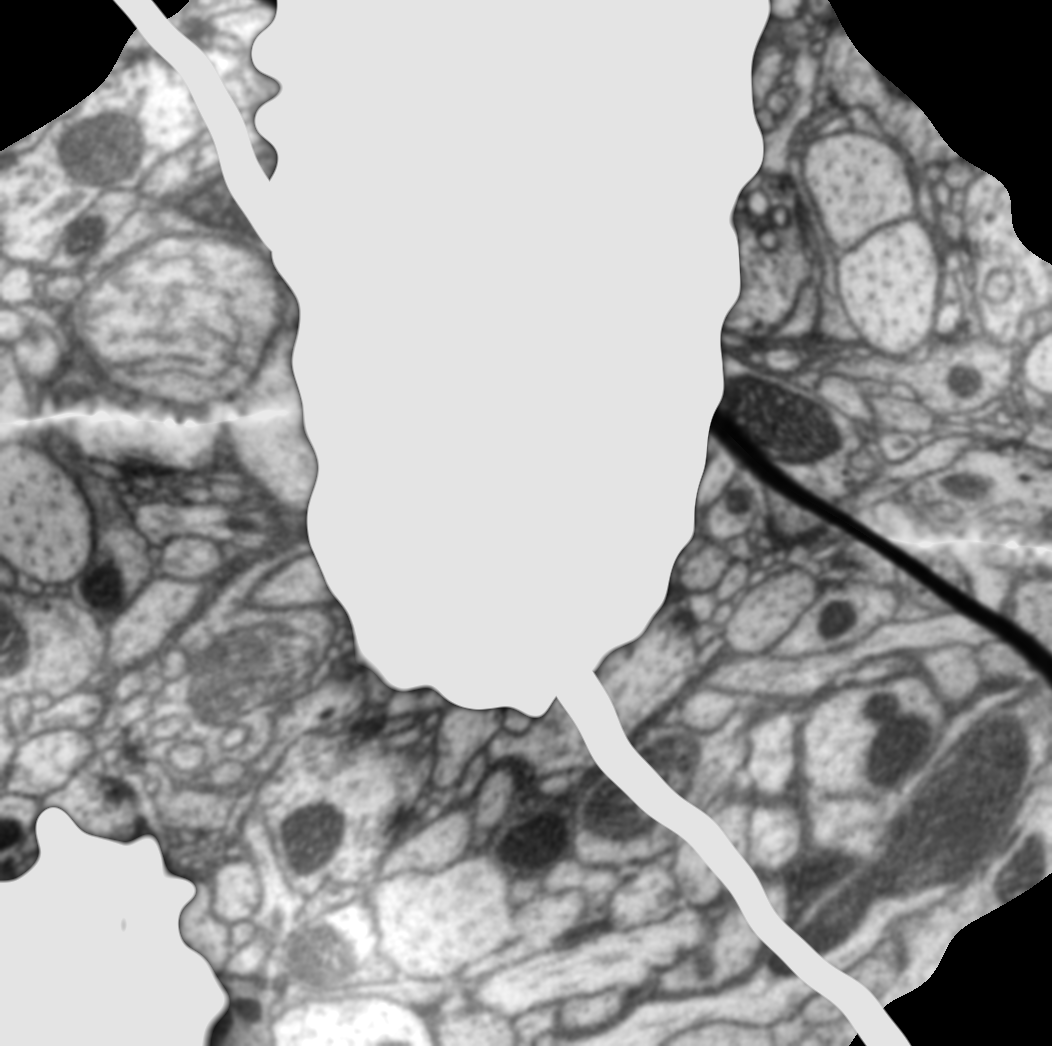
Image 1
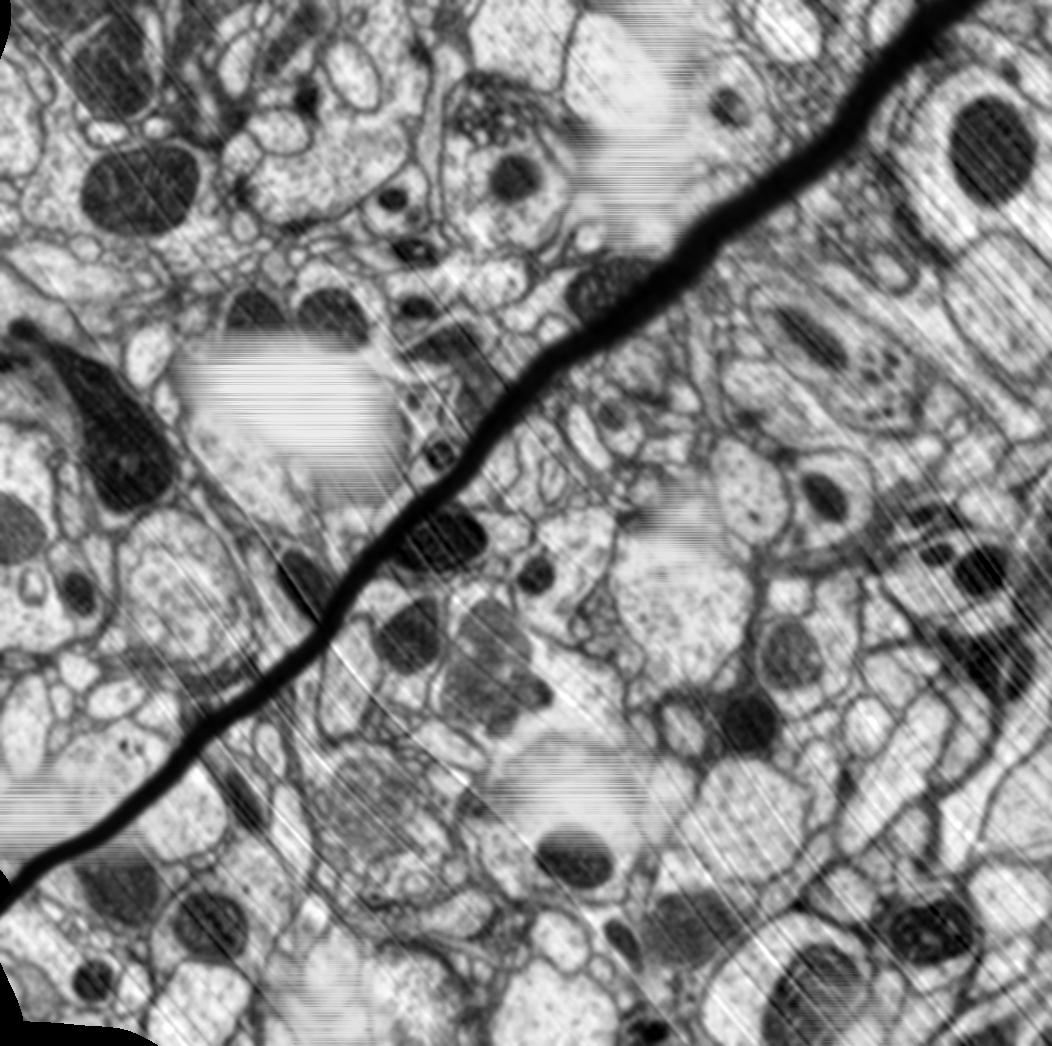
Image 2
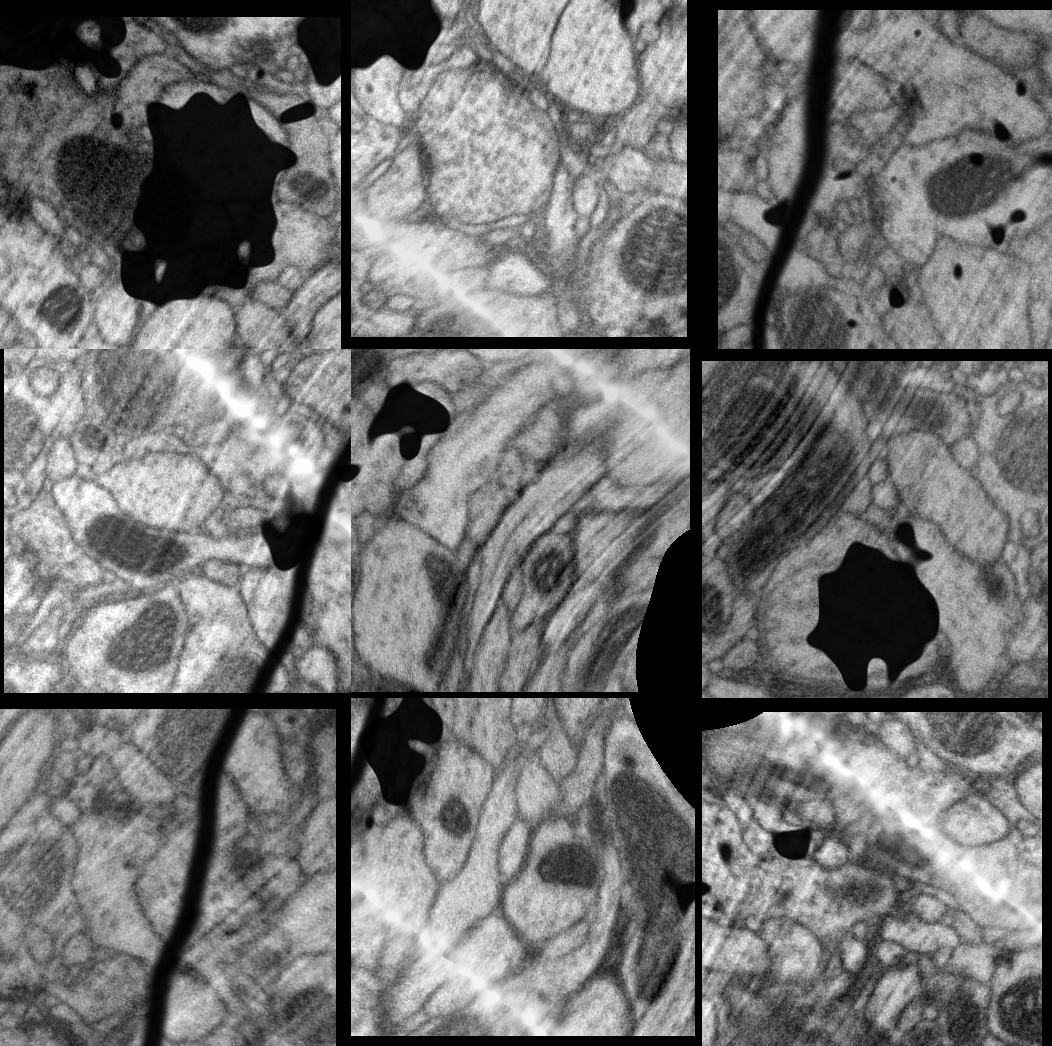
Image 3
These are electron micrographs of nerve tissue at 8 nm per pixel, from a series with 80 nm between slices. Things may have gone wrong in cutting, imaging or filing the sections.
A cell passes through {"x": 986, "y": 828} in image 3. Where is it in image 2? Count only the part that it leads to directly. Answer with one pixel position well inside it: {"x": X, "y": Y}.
{"x": 281, "y": 131}

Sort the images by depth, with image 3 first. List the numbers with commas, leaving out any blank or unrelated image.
3, 1, 2

